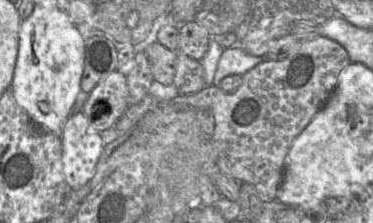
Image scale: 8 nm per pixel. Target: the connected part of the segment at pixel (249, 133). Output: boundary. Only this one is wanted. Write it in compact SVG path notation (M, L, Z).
M318 35L309 40L299 40L299 42L291 50L289 56L286 57L285 59L266 60L256 65L254 68L252 68L250 71L248 71L243 75L242 84L233 92L225 92L218 85L213 83L210 86L205 86L201 91L197 93L189 95L179 94L170 101L166 102L182 102L186 103L187 105L193 105L194 107L209 109L213 113L215 118L215 129L214 134L212 135L212 141L215 144L218 163L222 172L234 178L238 182L246 182L253 185L257 191L260 200L264 203L269 203L277 201L276 196L278 188L284 176L286 156L293 141L305 129L305 127L309 124L311 119L317 114L317 112L328 100L338 82L338 77L341 71L350 63L351 61L349 58L349 54L342 45L340 45L338 42L332 39L329 39L326 36Z

